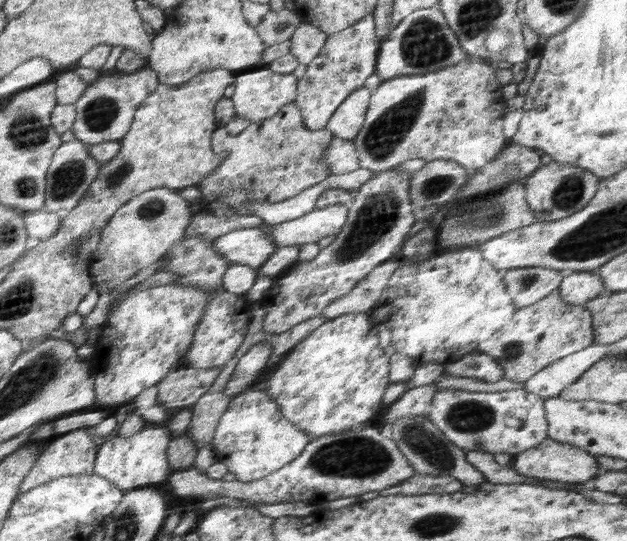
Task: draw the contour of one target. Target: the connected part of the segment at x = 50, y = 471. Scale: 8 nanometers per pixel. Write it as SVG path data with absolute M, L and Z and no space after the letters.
M85 428L54 437L54 441L49 444L37 465L34 466L31 476L24 482L20 495L24 495L24 493L48 482L56 481L58 478L74 475L92 476L97 470L100 450L101 447L94 441L90 431Z

